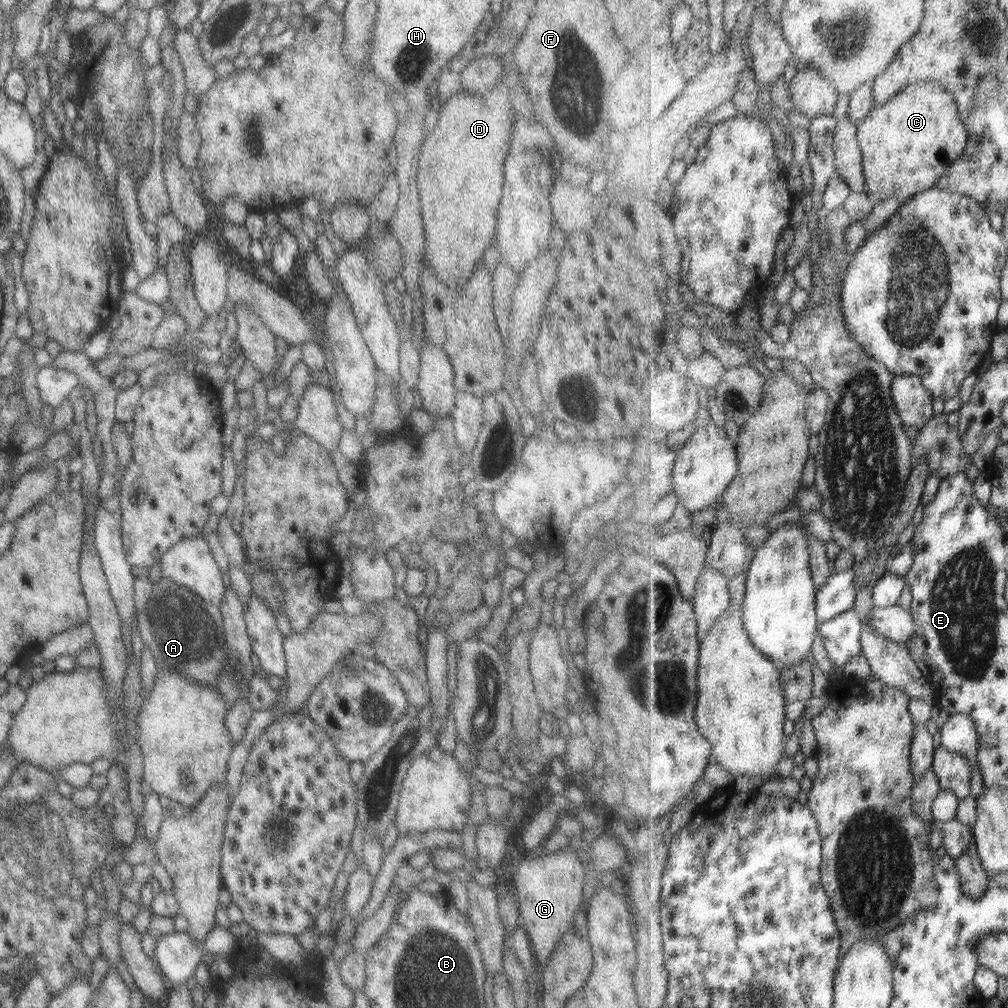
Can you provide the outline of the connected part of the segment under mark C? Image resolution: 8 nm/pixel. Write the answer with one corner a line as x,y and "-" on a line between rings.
923,80
906,86
897,96
876,107
858,124
858,141
863,153
867,194
876,202
898,196
903,203
916,194
937,186
950,166
966,152
970,132
963,124
958,102
940,82

